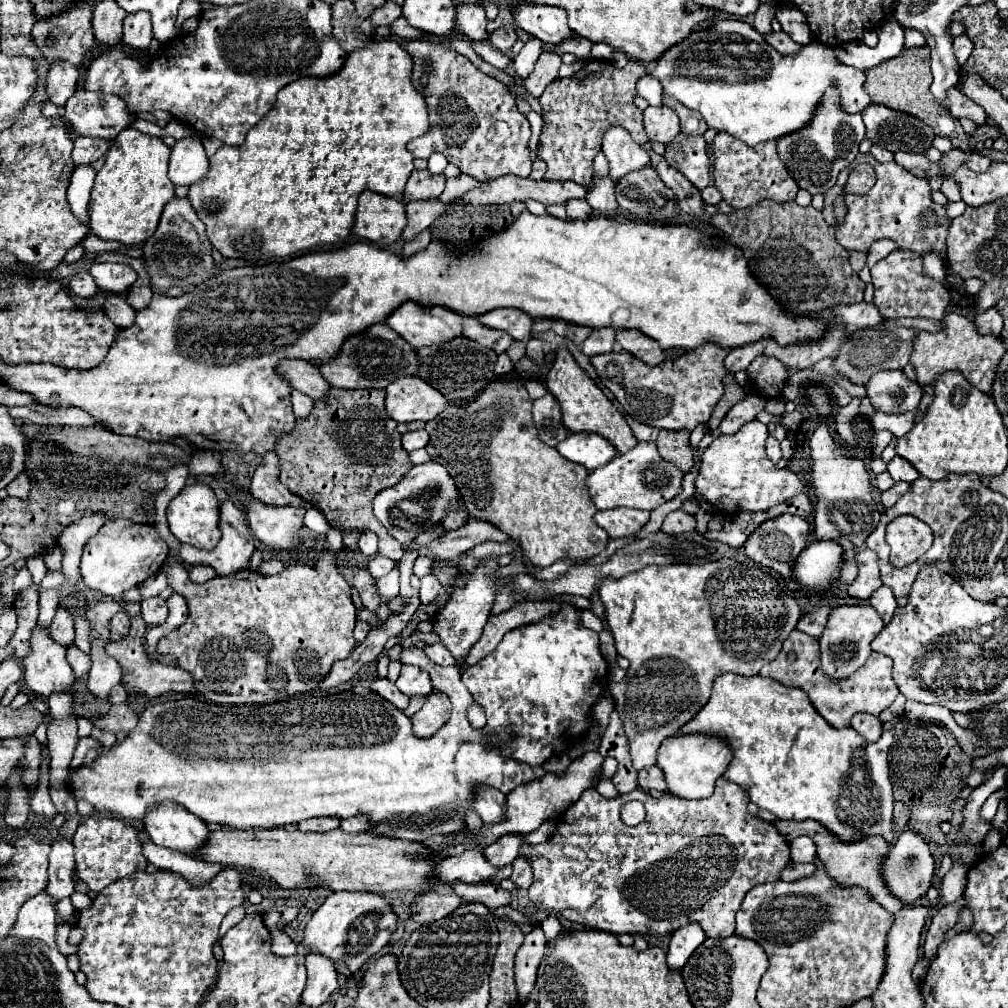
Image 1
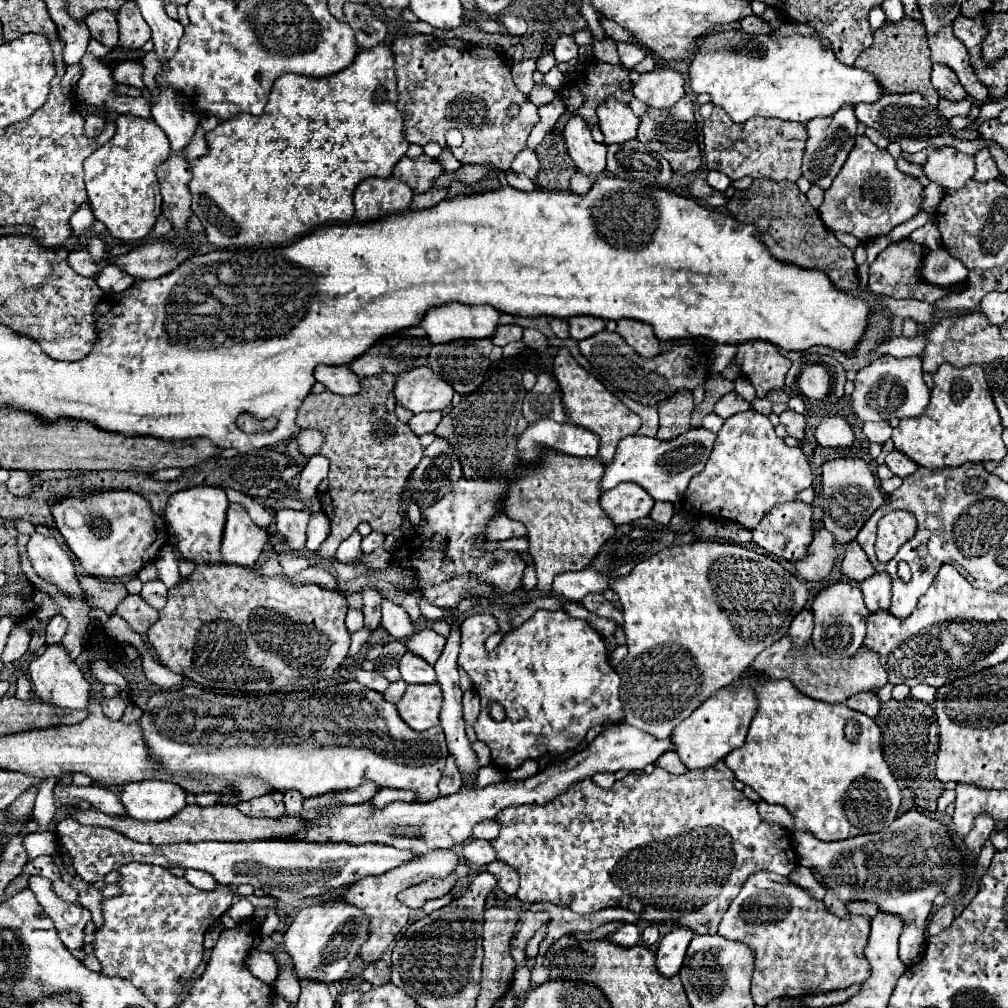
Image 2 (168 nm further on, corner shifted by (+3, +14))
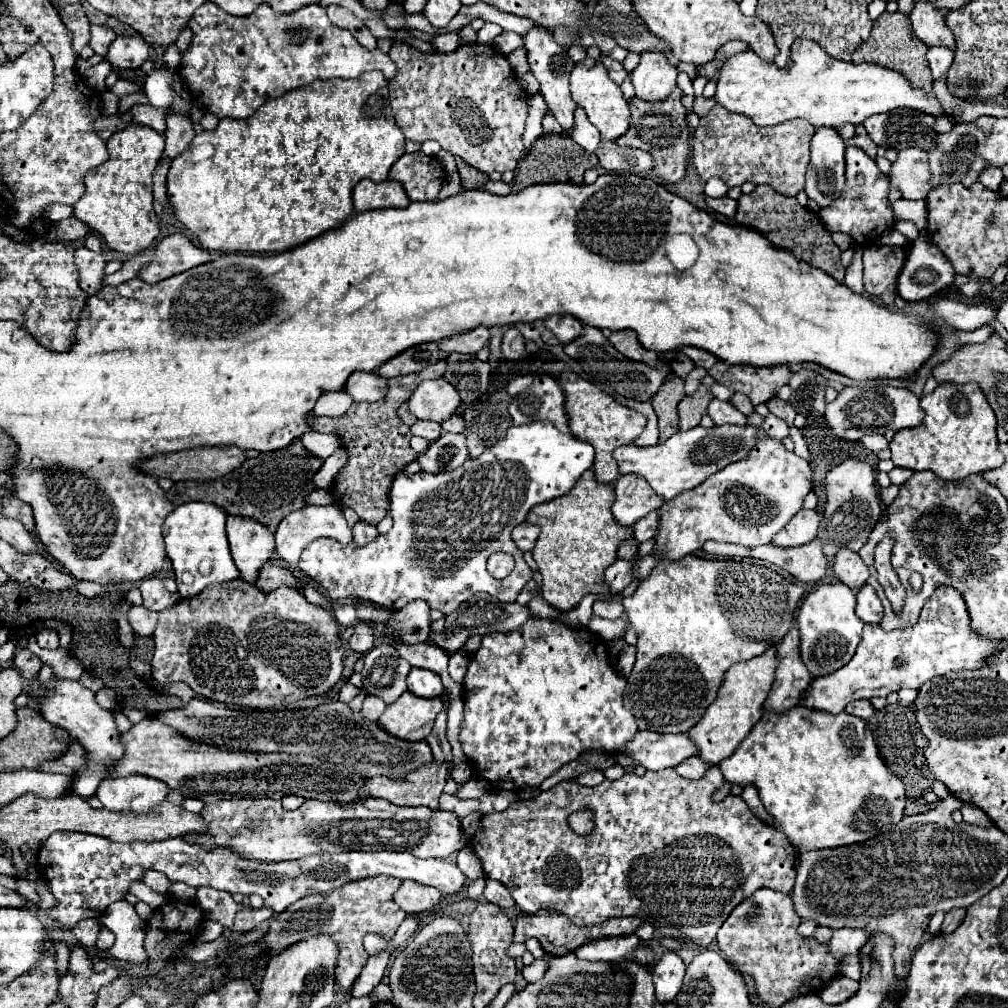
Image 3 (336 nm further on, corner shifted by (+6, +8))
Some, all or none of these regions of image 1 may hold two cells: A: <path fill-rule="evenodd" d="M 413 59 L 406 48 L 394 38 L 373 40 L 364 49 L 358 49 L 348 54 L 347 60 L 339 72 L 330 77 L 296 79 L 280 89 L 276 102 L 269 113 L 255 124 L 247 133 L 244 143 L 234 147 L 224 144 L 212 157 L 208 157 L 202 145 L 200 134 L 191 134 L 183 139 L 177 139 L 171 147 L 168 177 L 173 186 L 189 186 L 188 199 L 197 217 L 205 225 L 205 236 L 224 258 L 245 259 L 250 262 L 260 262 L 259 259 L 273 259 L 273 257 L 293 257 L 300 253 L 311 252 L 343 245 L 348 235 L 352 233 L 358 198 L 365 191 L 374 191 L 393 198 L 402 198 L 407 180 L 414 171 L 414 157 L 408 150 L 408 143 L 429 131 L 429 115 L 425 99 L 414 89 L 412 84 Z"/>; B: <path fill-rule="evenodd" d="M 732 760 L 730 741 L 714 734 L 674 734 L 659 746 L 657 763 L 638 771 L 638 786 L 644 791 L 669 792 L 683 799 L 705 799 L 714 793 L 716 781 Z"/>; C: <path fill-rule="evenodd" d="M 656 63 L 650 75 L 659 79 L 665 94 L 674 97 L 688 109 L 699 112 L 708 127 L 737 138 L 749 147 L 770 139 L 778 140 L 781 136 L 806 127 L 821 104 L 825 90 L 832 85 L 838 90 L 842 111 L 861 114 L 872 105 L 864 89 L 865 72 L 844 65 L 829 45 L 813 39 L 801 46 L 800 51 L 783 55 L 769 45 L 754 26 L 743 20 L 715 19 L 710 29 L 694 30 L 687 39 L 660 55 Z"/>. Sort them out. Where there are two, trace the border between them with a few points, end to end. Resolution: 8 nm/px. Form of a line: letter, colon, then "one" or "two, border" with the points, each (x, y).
A: two, border (208, 157), (208, 171), (205, 176), (189, 186)
B: two, border (656, 763), (664, 775), (665, 786), (668, 791)
C: one

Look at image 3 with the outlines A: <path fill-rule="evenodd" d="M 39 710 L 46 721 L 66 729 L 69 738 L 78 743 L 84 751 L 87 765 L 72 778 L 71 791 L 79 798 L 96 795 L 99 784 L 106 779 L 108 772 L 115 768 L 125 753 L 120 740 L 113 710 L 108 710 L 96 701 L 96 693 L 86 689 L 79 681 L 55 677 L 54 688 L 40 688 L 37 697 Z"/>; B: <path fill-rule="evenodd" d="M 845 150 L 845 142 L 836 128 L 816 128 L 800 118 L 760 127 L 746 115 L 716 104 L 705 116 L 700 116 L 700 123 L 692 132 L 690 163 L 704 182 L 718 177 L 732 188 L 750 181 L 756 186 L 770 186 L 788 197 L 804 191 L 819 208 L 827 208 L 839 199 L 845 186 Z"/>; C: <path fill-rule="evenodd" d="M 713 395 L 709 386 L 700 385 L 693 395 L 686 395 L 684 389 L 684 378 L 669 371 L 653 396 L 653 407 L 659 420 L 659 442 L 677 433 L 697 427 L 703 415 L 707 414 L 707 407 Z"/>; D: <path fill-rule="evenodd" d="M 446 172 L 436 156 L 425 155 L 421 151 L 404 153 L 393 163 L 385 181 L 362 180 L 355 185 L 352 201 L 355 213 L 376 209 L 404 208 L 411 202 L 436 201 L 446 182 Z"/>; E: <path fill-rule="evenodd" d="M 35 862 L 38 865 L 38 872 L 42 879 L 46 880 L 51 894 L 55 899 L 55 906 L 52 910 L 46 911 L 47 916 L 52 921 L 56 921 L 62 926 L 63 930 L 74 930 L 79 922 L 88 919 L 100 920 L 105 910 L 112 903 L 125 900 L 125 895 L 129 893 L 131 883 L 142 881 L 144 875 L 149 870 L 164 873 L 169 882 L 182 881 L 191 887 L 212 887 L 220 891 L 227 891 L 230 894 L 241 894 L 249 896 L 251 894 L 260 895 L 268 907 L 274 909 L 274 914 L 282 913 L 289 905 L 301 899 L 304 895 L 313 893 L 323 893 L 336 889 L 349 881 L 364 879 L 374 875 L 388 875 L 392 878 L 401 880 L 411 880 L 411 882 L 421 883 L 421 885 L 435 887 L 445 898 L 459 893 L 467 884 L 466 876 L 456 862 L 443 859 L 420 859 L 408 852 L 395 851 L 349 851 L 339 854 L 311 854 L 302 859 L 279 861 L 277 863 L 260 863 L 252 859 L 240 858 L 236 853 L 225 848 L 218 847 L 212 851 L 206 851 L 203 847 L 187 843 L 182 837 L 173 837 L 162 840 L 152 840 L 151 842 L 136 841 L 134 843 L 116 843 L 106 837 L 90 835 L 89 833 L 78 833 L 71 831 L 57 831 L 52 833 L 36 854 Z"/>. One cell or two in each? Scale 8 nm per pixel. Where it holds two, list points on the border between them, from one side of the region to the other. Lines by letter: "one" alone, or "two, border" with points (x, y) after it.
A: one
B: two, border (816, 128), (810, 140), (809, 161), (805, 172), (804, 190)
C: two, border (685, 394), (677, 405), (679, 429)
D: two, border (387, 178), (398, 182), (411, 201)
E: one

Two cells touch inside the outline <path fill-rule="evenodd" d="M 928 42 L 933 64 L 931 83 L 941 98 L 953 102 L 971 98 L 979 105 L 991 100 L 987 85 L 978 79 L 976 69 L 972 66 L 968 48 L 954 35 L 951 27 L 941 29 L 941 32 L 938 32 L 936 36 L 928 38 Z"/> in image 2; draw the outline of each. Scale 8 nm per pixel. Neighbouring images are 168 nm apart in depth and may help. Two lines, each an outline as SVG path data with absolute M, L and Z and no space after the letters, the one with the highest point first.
M951 27L941 29L936 36L928 38L928 42L932 64L946 65L954 71L973 102L981 105L991 100L987 85L978 79L972 66L968 48L954 35Z
M933 64L931 83L938 95L948 101L957 102L969 98L956 73L946 68L946 65Z

